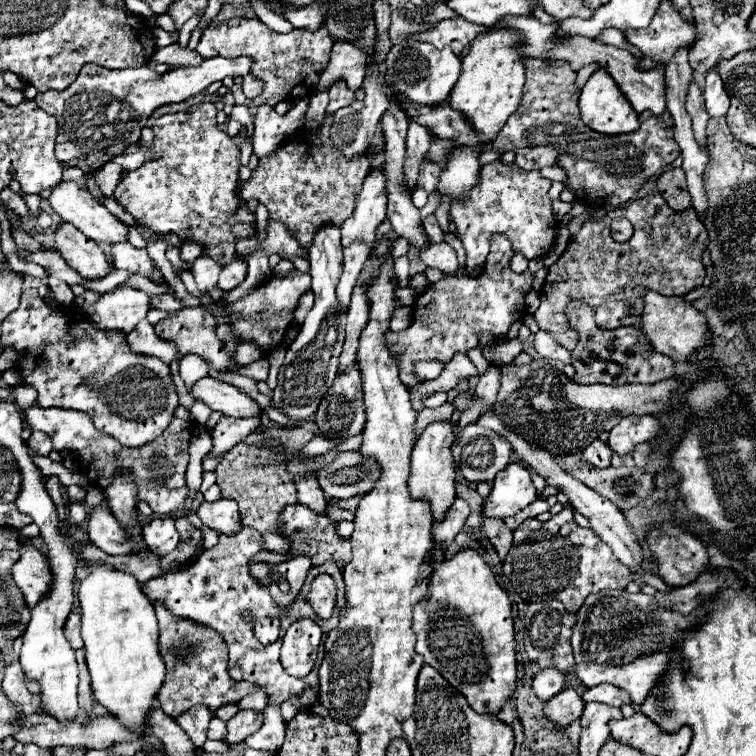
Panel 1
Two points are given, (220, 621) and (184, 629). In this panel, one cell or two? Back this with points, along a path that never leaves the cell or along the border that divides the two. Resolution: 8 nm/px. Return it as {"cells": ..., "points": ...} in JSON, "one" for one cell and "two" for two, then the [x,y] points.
{"cells":"two","points":[[154,604],[156,602],[164,603],[165,607],[173,615],[202,623],[217,631],[223,637],[228,647],[228,672],[230,675]]}

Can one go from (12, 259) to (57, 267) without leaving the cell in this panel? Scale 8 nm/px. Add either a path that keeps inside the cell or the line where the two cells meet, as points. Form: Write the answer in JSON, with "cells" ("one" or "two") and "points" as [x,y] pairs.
{"cells":"two","points":[[25,260],[40,265],[43,269],[45,269],[45,271],[47,271],[48,276]]}

